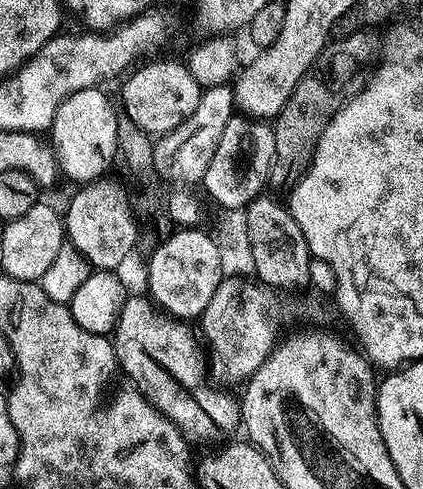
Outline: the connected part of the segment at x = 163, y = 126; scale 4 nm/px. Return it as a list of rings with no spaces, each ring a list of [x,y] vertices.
[[[152,59],[150,62],[143,62],[138,65],[122,81],[123,104],[121,100],[121,112],[124,117],[131,119],[141,131],[152,138],[163,136],[172,132],[193,110],[197,110],[200,87],[189,74],[186,63],[175,60]]]

